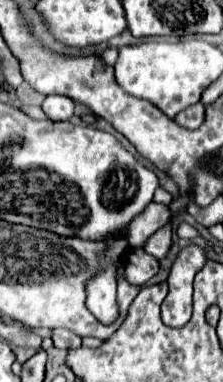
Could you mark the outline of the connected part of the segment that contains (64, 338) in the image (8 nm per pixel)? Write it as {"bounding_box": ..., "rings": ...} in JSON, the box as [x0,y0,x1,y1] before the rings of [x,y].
{"bounding_box":[51,329,81,349],"rings":[[[53,329],[51,339],[53,339],[55,347],[61,347],[61,349],[75,349],[75,347],[81,345],[79,335],[73,335],[73,333],[67,331],[67,329]]]}

